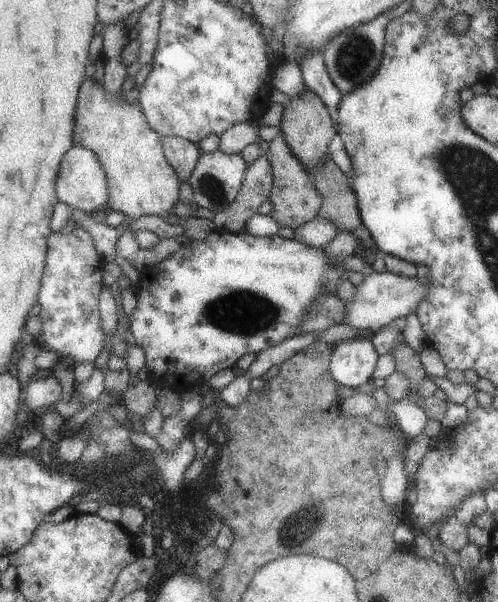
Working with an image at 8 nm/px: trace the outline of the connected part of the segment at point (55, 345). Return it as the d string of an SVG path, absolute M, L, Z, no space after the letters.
M80 226L65 235L52 232L46 240L47 255L37 292L37 303L41 308L37 317L41 327L33 336L34 341L40 350L55 352L59 358L70 356L74 363L92 363L105 343L103 323L97 309L104 262L94 248L92 237Z

